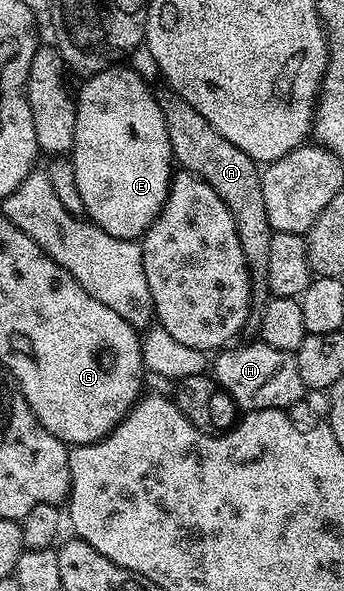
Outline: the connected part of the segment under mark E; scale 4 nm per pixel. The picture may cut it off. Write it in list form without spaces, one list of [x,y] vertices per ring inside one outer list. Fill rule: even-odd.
[[[114,67],[104,69],[95,74],[94,77],[84,78],[85,85],[80,90],[76,90],[77,114],[75,115],[75,143],[71,160],[75,167],[75,184],[79,186],[79,195],[83,198],[84,216],[93,224],[98,225],[107,235],[115,235],[115,239],[127,239],[128,241],[137,241],[141,239],[152,223],[159,216],[165,201],[168,199],[169,185],[172,183],[175,174],[175,162],[171,143],[167,139],[167,123],[163,123],[163,111],[157,102],[157,94],[151,88],[150,82],[141,78],[134,69],[130,67]]]

